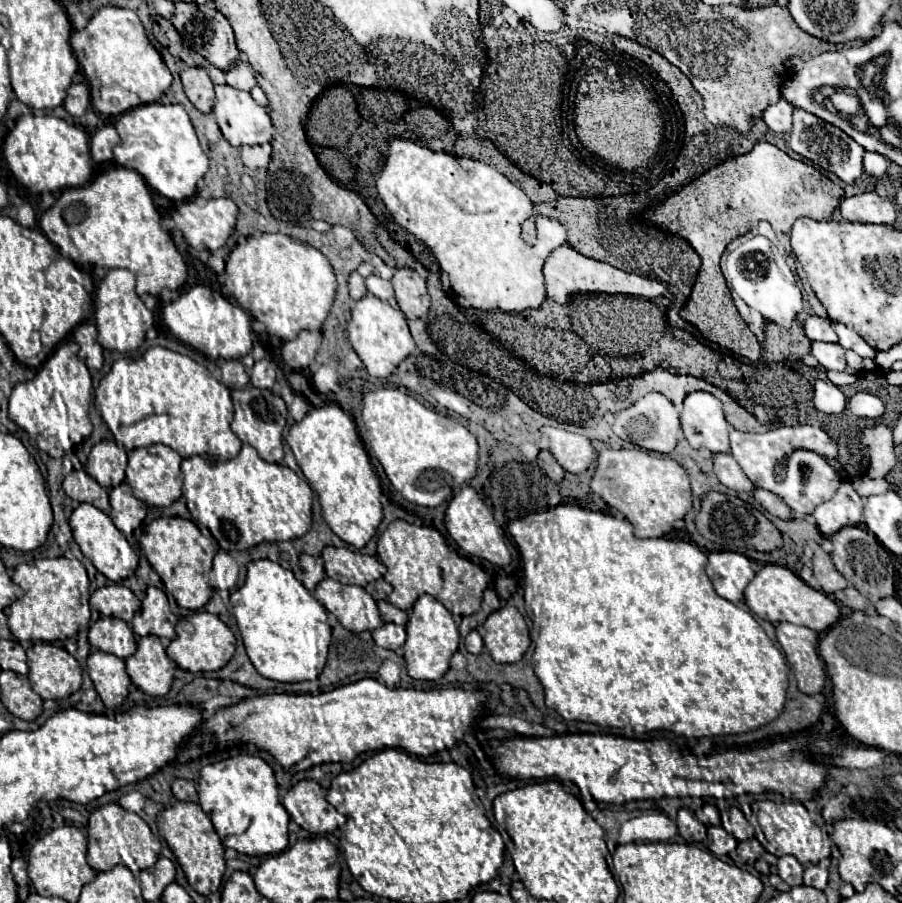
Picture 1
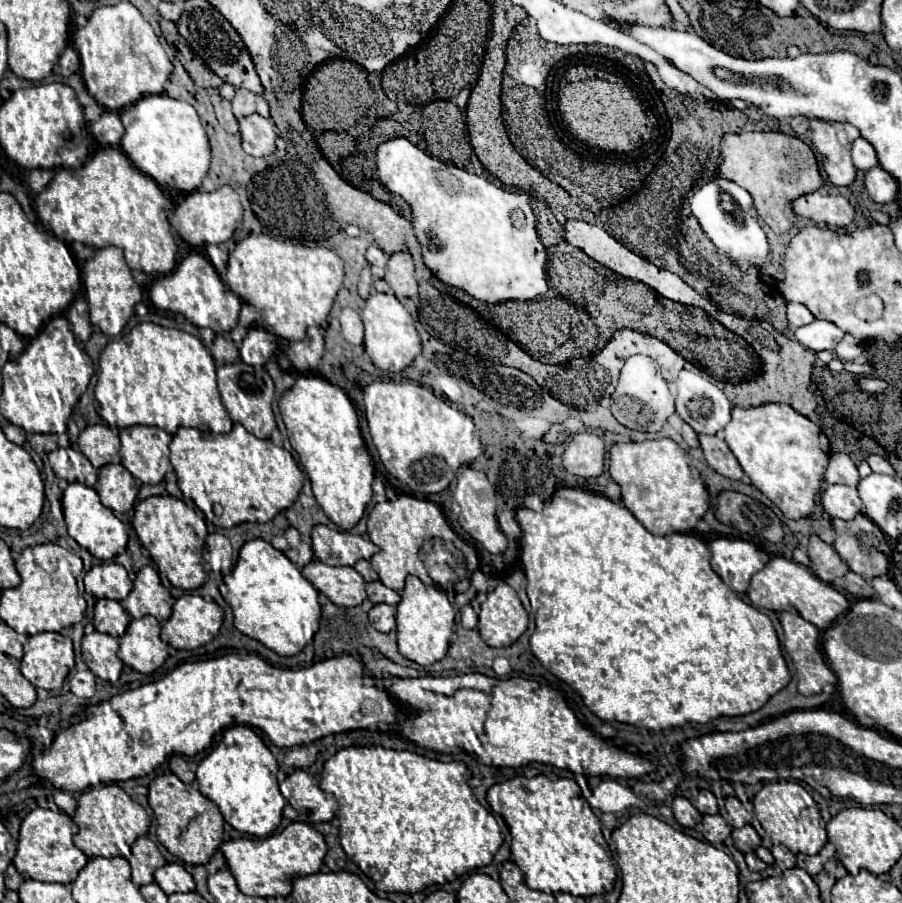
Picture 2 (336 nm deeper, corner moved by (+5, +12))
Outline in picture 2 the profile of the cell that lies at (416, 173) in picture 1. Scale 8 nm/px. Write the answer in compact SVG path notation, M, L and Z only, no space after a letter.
M396 137L376 149L378 181L392 193L400 195L414 213L414 231L422 245L422 257L428 269L446 285L454 285L478 301L500 303L508 299L530 301L548 291L546 283L546 249L538 239L536 217L532 211L534 191L530 187L518 193L506 193L484 177L432 159L408 139Z

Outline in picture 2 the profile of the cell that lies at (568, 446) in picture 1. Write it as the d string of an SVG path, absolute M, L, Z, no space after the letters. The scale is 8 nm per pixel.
M592 433L574 435L562 455L564 469L578 477L598 477L604 471L604 443Z

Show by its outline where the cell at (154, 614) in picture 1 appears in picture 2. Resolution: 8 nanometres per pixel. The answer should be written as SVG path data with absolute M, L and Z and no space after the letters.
M142 567L136 575L134 589L130 595L122 601L122 607L134 617L140 619L144 615L152 615L158 621L166 621L172 615L174 599L164 589L156 569Z

